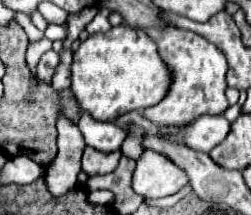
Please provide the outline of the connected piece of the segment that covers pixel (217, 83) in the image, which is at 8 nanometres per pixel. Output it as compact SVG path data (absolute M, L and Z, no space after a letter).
M166 28L166 30L146 30L158 44L158 52L162 60L168 62L172 70L172 86L162 102L156 106L146 108L142 114L156 126L168 128L182 128L192 124L204 114L222 114L228 108L228 100L224 96L226 90L226 58L224 54L200 34L180 30L180 28Z

